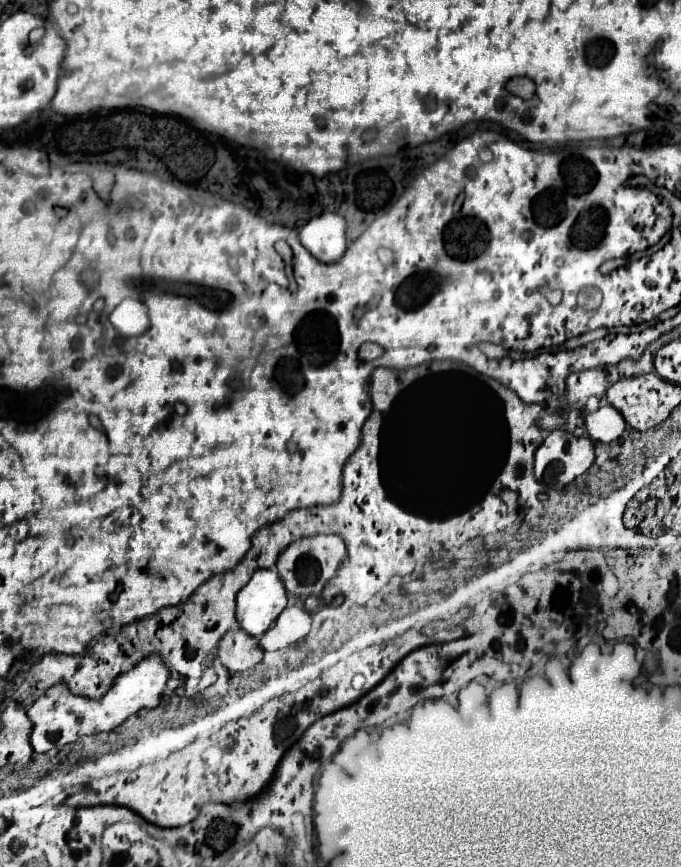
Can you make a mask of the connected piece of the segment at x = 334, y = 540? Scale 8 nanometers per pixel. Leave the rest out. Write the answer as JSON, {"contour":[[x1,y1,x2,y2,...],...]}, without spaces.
{"contour":[[314,535,314,537,304,537,304,539,290,543,290,547,286,547,286,551,278,557,276,569,278,569,278,575,280,575,286,591,290,595,306,599,310,595,322,593,324,585,336,575,336,571,344,559,346,559,346,545,344,545,342,537]]}

